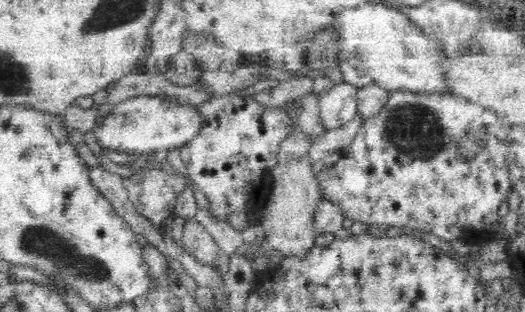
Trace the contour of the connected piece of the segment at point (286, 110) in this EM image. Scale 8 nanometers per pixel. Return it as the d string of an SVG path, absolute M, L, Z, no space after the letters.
M237 92L222 94L209 102L198 106L205 118L202 131L196 139L180 148L181 160L187 170L190 184L194 186L203 203L207 204L208 213L218 221L227 221L228 216L246 212L248 202L248 180L266 180L266 192L271 189L271 170L279 159L279 151L283 143L294 133L297 126L295 116L291 114L294 100L290 106L281 108L266 108L254 100L252 93L240 96Z

